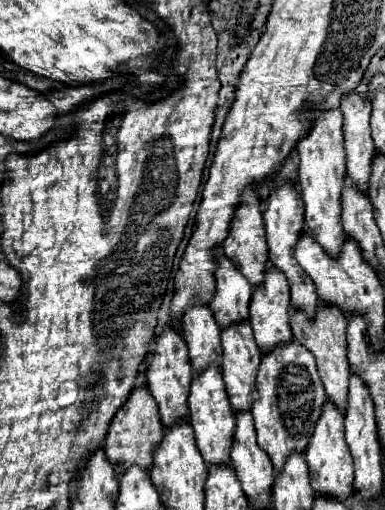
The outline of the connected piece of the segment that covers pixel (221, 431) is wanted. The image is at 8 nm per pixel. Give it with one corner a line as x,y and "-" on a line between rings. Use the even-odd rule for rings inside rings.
215,364
207,366
203,372
199,372
191,380
187,404
189,404
189,422
195,430
195,440
197,440
197,448
201,456
209,464
229,464
229,448
235,434
235,416
233,416
233,408
225,390
221,370

